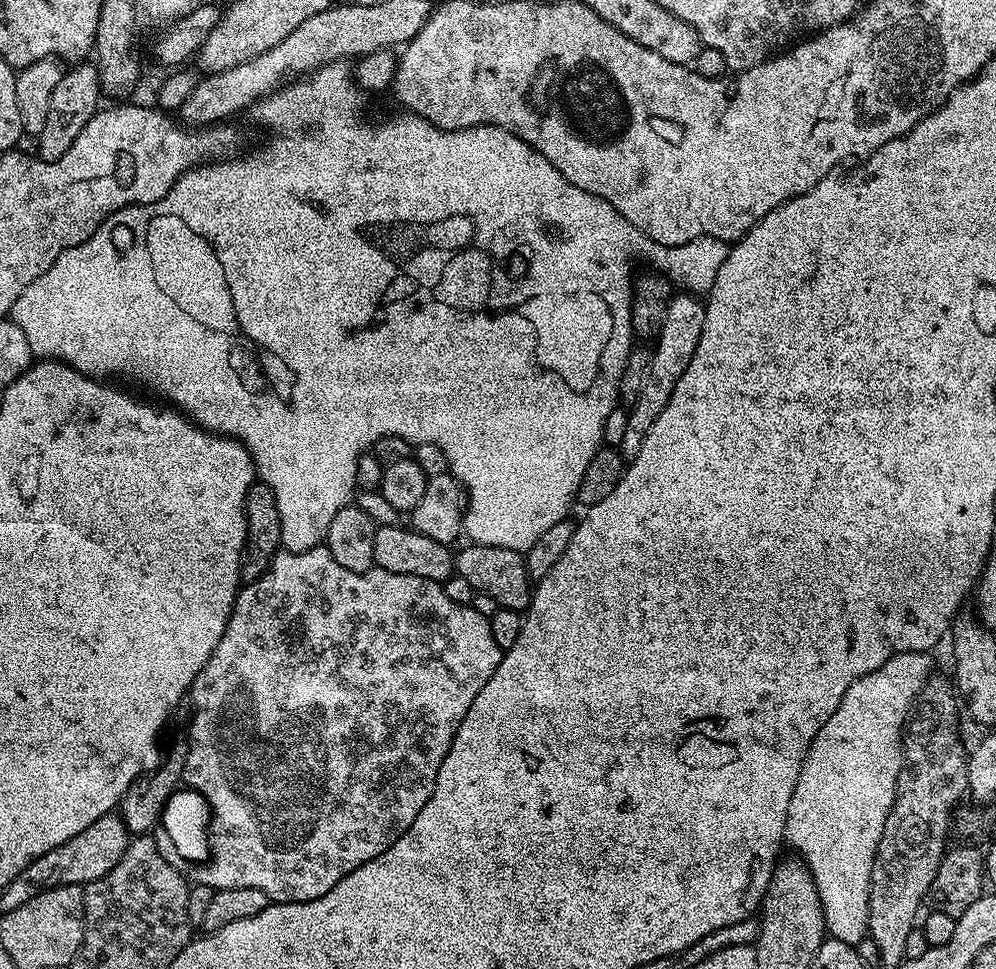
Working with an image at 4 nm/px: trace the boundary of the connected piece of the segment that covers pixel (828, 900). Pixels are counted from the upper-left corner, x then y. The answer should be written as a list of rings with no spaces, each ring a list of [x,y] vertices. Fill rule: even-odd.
[[[900,652],[882,662],[878,670],[870,670],[870,674],[858,678],[858,682],[842,694],[838,710],[826,718],[826,726],[822,726],[814,742],[810,742],[810,750],[802,762],[798,782],[790,798],[784,844],[792,847],[796,851],[793,853],[808,865],[808,873],[814,878],[814,886],[822,902],[827,935],[838,942],[855,946],[868,936],[872,867],[886,818],[896,797],[896,783],[904,761],[904,721],[908,719],[916,695],[924,689],[928,677],[933,675],[930,657],[928,652]]]

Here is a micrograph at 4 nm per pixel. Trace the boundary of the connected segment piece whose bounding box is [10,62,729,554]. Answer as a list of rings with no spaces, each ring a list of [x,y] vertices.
[[[344,62],[323,64],[317,72],[309,72],[303,78],[293,79],[287,86],[273,92],[270,96],[265,96],[255,105],[254,113],[256,112],[257,118],[260,119],[261,126],[273,128],[277,132],[277,136],[270,137],[265,142],[264,148],[250,153],[245,160],[229,158],[223,162],[194,167],[188,172],[183,172],[176,185],[158,202],[132,204],[128,208],[110,214],[102,222],[102,226],[98,226],[98,230],[94,230],[92,237],[86,242],[73,248],[67,248],[62,254],[58,254],[54,266],[50,266],[50,270],[46,270],[46,274],[34,278],[34,282],[30,282],[30,286],[26,286],[26,290],[22,290],[18,302],[14,302],[12,307],[11,319],[15,320],[18,326],[22,326],[22,334],[26,334],[26,342],[30,342],[33,357],[40,360],[61,360],[63,364],[70,365],[74,370],[97,378],[129,376],[130,379],[137,380],[138,383],[145,384],[148,388],[153,388],[158,395],[165,396],[168,399],[165,401],[171,407],[183,412],[189,420],[199,424],[201,428],[207,428],[209,432],[219,432],[222,436],[231,436],[232,439],[244,444],[252,456],[259,483],[270,486],[270,490],[274,490],[274,502],[278,502],[278,518],[282,518],[280,543],[289,552],[310,550],[324,544],[334,514],[338,514],[338,510],[349,507],[357,495],[356,467],[360,457],[376,445],[378,438],[397,436],[413,446],[422,442],[431,442],[433,446],[439,446],[446,453],[449,472],[464,485],[466,507],[464,509],[463,535],[468,536],[467,539],[471,543],[482,546],[502,546],[506,550],[527,554],[530,546],[534,546],[534,542],[538,542],[538,537],[546,534],[546,530],[550,530],[550,526],[558,526],[558,522],[569,519],[568,511],[571,510],[572,504],[574,505],[576,500],[576,491],[582,482],[582,474],[586,474],[586,466],[590,466],[590,458],[594,458],[596,451],[604,444],[603,426],[606,418],[609,417],[611,411],[618,407],[622,370],[626,366],[626,358],[634,347],[632,260],[649,260],[656,267],[653,269],[657,273],[666,274],[673,285],[680,287],[681,284],[684,287],[681,289],[685,293],[706,294],[714,286],[714,278],[718,278],[718,270],[722,270],[722,262],[726,262],[729,245],[723,240],[709,236],[699,236],[673,248],[656,244],[646,234],[642,234],[642,230],[638,230],[630,222],[626,222],[626,218],[622,218],[622,214],[618,214],[618,210],[614,210],[614,206],[610,206],[610,202],[598,198],[598,194],[578,190],[578,186],[574,186],[574,182],[562,178],[562,174],[558,174],[558,170],[554,170],[554,166],[550,162],[546,162],[546,158],[542,158],[542,154],[538,154],[538,150],[534,150],[526,142],[522,142],[522,138],[510,134],[505,128],[499,128],[493,124],[480,124],[477,128],[463,128],[451,132],[442,130],[438,126],[426,122],[422,117],[411,114],[400,114],[404,116],[396,116],[393,120],[386,121],[385,124],[360,124],[360,111],[364,108],[363,98],[365,99],[361,89],[356,87],[356,81],[349,65]]]

